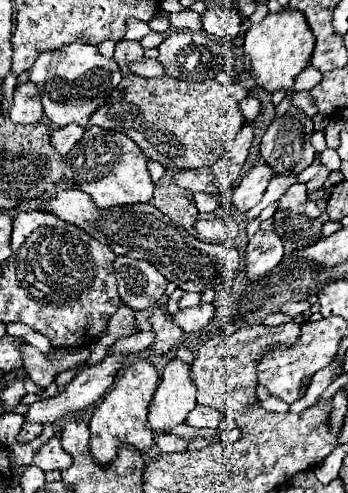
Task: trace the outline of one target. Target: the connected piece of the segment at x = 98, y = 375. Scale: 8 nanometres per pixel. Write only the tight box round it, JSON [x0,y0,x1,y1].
[24,353,126,425]

